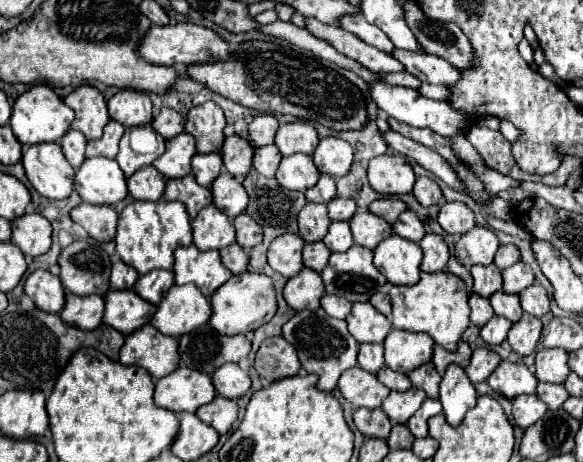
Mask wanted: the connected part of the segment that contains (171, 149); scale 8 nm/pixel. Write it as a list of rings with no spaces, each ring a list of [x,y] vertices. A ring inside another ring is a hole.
[[[187,132],[167,140],[167,150],[161,158],[153,162],[153,166],[165,178],[183,178],[191,172],[191,156],[195,154],[195,138]]]

